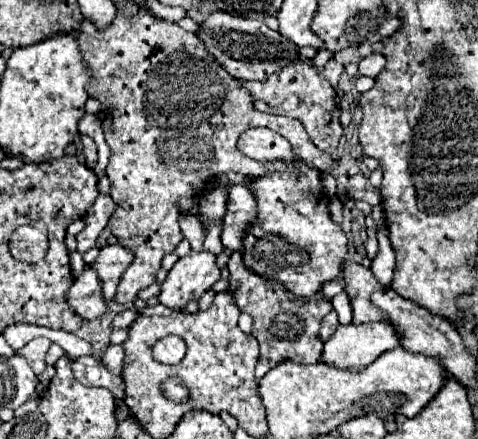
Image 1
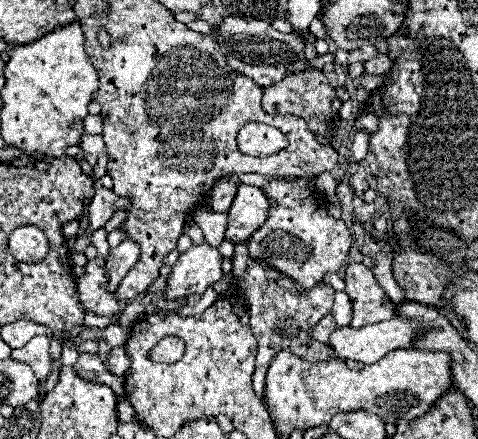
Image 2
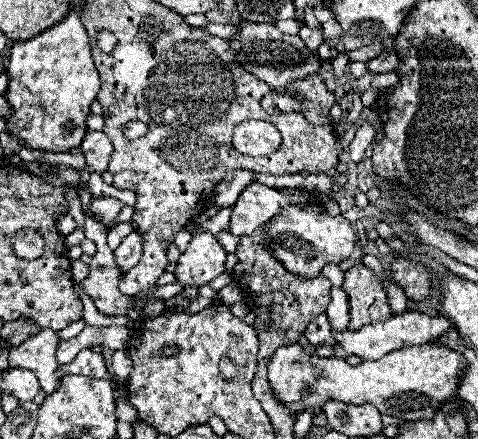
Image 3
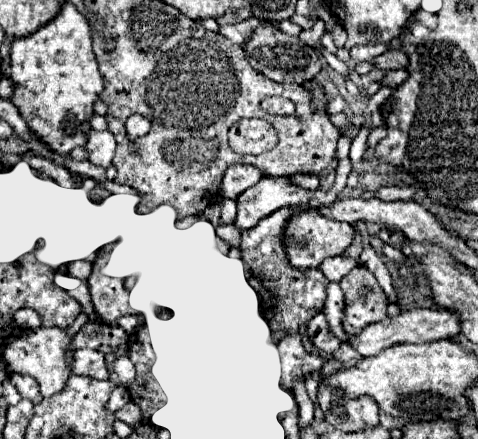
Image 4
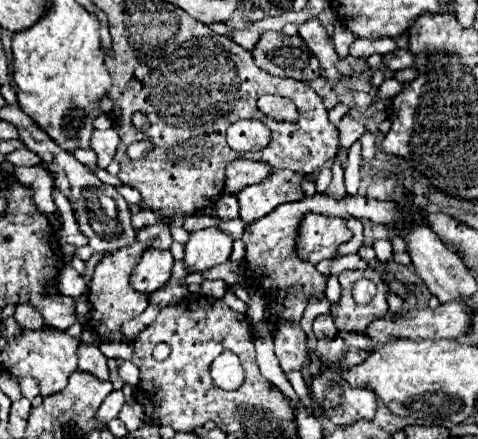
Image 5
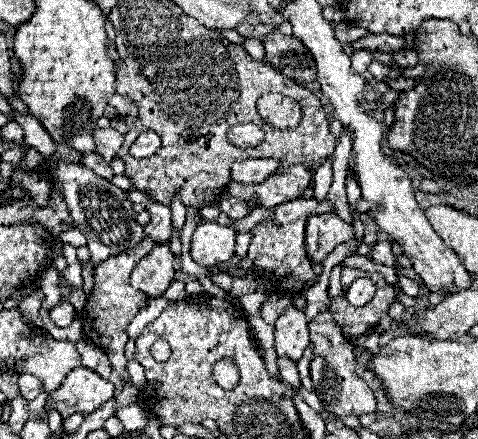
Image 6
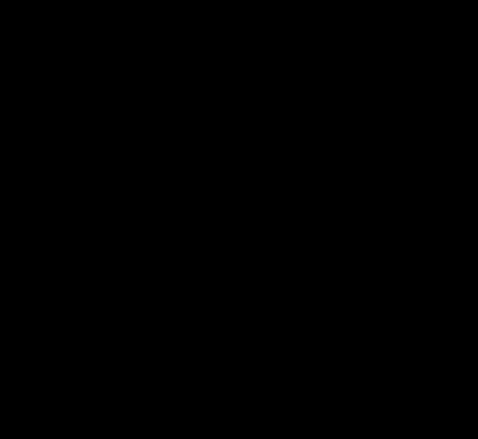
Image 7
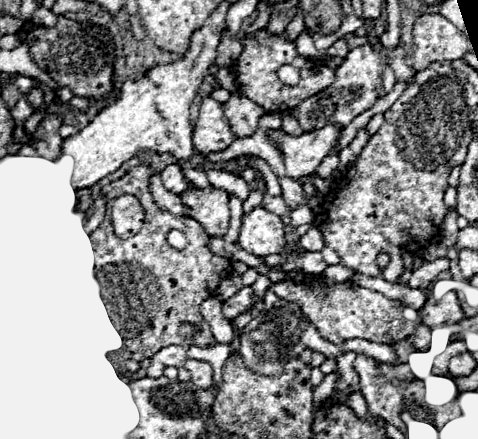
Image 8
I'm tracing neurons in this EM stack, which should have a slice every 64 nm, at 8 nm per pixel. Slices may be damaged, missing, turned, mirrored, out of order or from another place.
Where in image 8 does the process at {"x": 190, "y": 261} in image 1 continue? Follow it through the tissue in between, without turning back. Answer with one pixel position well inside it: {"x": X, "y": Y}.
{"x": 263, "y": 233}

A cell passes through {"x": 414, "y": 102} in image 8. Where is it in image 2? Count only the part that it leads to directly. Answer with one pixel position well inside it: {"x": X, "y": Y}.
{"x": 215, "y": 378}

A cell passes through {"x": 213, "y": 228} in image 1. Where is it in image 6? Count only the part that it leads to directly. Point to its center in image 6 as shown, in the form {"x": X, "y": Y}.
{"x": 234, "y": 208}

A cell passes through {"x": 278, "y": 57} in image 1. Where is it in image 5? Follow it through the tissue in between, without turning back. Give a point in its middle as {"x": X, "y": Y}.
{"x": 281, "y": 55}

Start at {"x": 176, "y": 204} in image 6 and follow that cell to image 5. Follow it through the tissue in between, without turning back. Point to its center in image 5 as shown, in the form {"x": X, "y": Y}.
{"x": 181, "y": 236}

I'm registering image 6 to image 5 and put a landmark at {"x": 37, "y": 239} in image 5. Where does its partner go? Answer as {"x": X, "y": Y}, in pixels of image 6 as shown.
{"x": 37, "y": 239}

